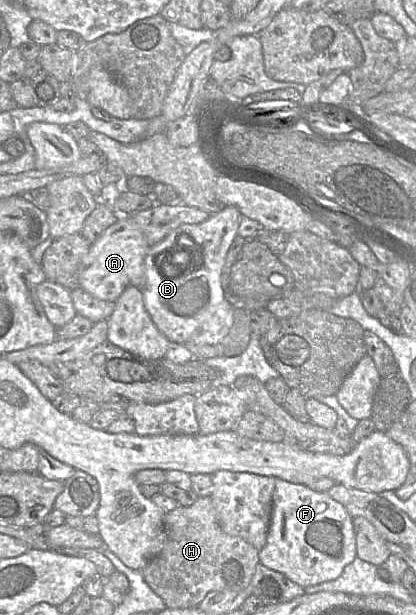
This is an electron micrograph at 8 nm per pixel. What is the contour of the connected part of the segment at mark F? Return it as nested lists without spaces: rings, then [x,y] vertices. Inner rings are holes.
[[[275,478],[266,543],[258,557],[260,564],[282,573],[302,588],[335,580],[356,558],[353,518],[327,493]]]

